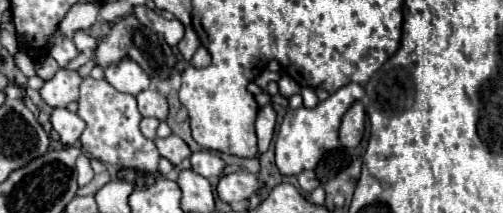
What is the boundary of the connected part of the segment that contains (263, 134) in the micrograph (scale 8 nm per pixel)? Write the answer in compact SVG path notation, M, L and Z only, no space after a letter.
M265 105L259 109L257 121L255 121L255 131L257 131L257 139L259 139L259 153L267 151L271 137L273 137L273 129L275 129L275 111L271 105Z

